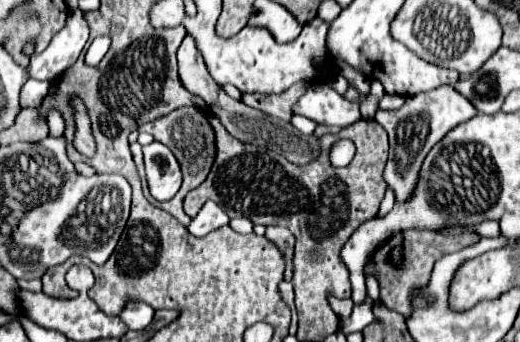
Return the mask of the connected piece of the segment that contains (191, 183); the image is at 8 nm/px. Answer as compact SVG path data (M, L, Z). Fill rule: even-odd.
M183 106L183 108L177 108L173 110L171 114L163 116L163 118L157 118L149 124L143 124L139 128L139 132L149 132L153 134L155 140L163 142L165 146L169 146L173 150L173 154L177 156L177 160L181 162L181 170L183 170L183 186L181 190L175 194L173 200L167 200L167 202L159 202L157 206L165 212L169 212L171 216L175 216L183 226L189 226L191 218L183 212L183 198L189 190L197 188L205 178L207 174L211 172L211 166L213 166L213 160L215 160L215 154L217 154L217 146L215 146L215 132L209 124L209 116L199 108L199 106Z

